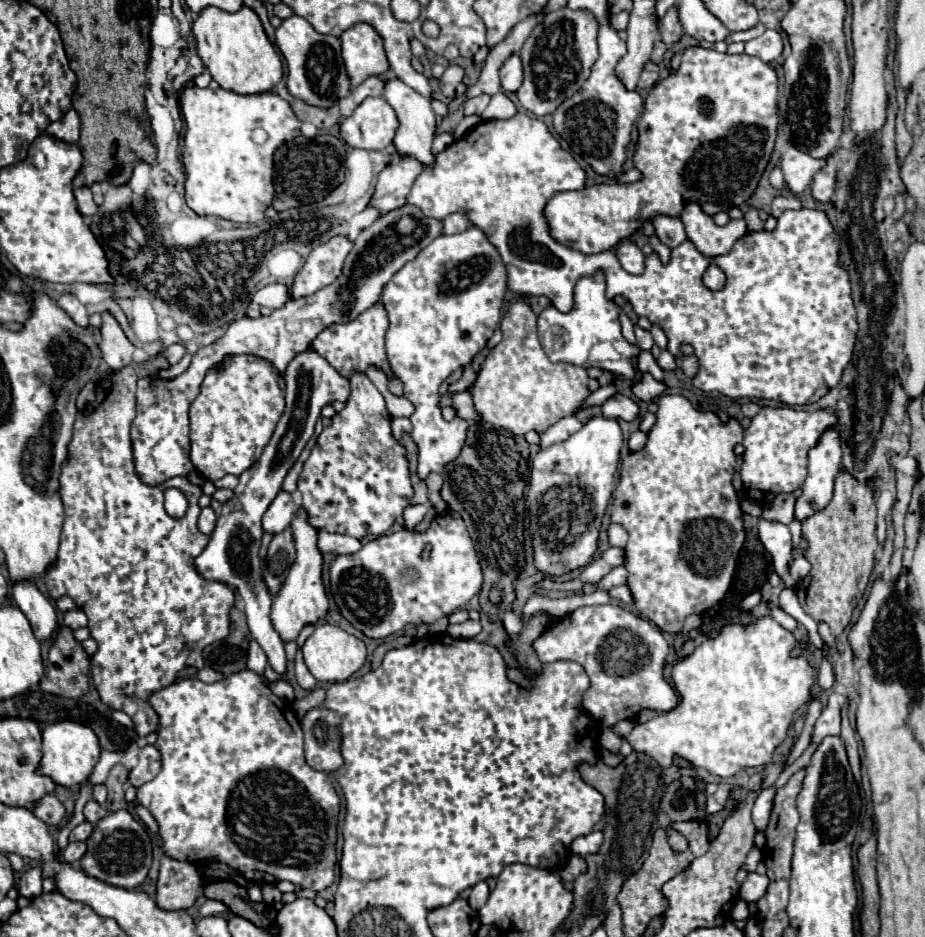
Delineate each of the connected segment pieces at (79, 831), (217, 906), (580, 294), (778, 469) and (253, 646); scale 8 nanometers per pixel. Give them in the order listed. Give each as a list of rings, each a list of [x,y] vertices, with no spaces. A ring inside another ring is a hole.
[[[82,822],[82,824],[78,824],[72,832],[70,832],[70,840],[72,842],[76,842],[76,840],[86,840],[90,834],[92,834],[92,824],[88,824],[88,822]]]
[[[206,900],[204,906],[200,908],[200,916],[224,916],[226,914],[226,904],[218,900]]]
[[[594,272],[592,276],[584,276],[578,280],[578,284],[574,288],[574,302],[576,304],[574,304],[572,312],[562,314],[550,306],[538,316],[538,336],[540,336],[544,352],[548,354],[548,358],[552,362],[590,366],[586,356],[588,356],[588,350],[596,342],[610,342],[626,362],[632,362],[634,358],[638,358],[640,348],[630,344],[620,332],[620,322],[618,322],[620,308],[614,302],[606,300],[604,290],[606,290],[604,272]]]
[[[762,408],[744,430],[744,458],[740,476],[748,496],[766,506],[776,494],[792,492],[806,480],[808,450],[818,442],[820,434],[836,424],[836,416],[824,410],[792,410],[792,408]]]
[[[252,640],[249,644],[246,664],[248,664],[248,670],[252,670],[252,672],[256,672],[256,674],[264,674],[264,668],[268,666],[266,654],[264,654],[264,650],[258,646],[256,640]]]

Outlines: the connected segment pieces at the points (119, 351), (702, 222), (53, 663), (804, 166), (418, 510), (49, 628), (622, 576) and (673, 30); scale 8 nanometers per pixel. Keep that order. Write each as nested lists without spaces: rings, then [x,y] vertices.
[[[110,312],[102,314],[100,332],[102,332],[102,342],[100,342],[102,358],[110,366],[110,370],[120,370],[120,368],[132,364],[134,344],[126,338],[120,324],[116,322],[116,318]]]
[[[688,204],[680,216],[686,226],[688,240],[696,246],[696,250],[708,258],[724,256],[732,250],[734,242],[744,236],[746,222],[734,220],[726,226],[716,226],[710,216],[706,216],[698,204]]]
[[[62,626],[50,648],[48,668],[46,676],[40,682],[40,688],[50,694],[78,698],[90,688],[88,670],[90,656],[82,650],[80,642],[74,640],[72,630],[68,626]]]
[[[788,148],[782,156],[782,172],[784,172],[784,178],[786,178],[786,184],[788,188],[794,192],[794,194],[800,194],[804,192],[810,184],[812,184],[812,178],[814,174],[824,168],[826,160],[820,160],[820,158],[814,158],[814,156],[808,156],[796,148]]]
[[[430,504],[408,506],[408,508],[404,510],[404,530],[414,532],[414,530],[416,530],[416,526],[418,526],[418,524],[424,520],[424,516],[426,516],[428,508],[430,508]]]
[[[32,582],[14,584],[14,602],[30,620],[38,642],[46,642],[54,636],[58,630],[56,608]]]
[[[618,566],[618,568],[614,568],[610,574],[606,574],[606,576],[598,582],[598,590],[608,592],[608,590],[610,590],[610,588],[614,588],[614,586],[626,584],[626,576],[628,576],[626,568],[624,568],[624,566]]]
[[[672,6],[666,12],[666,16],[662,18],[662,22],[660,22],[660,36],[662,36],[662,40],[668,46],[672,46],[672,44],[676,44],[682,38],[682,34],[684,34],[684,30],[682,30],[682,24],[680,24],[680,18],[678,18],[678,12],[676,12],[676,6]]]

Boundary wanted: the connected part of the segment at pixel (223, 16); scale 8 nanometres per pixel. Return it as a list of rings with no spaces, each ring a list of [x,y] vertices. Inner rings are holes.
[[[244,4],[238,12],[232,14],[208,6],[194,18],[192,32],[198,56],[222,88],[236,94],[260,94],[272,90],[282,78],[280,56],[268,40],[258,14],[250,6]]]

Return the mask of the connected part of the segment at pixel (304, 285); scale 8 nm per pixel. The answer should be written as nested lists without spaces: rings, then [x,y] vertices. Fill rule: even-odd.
[[[336,236],[326,244],[314,248],[306,258],[302,270],[294,278],[294,284],[290,288],[292,298],[310,296],[320,288],[332,284],[342,274],[344,258],[350,252],[350,248],[352,242],[342,236]]]

